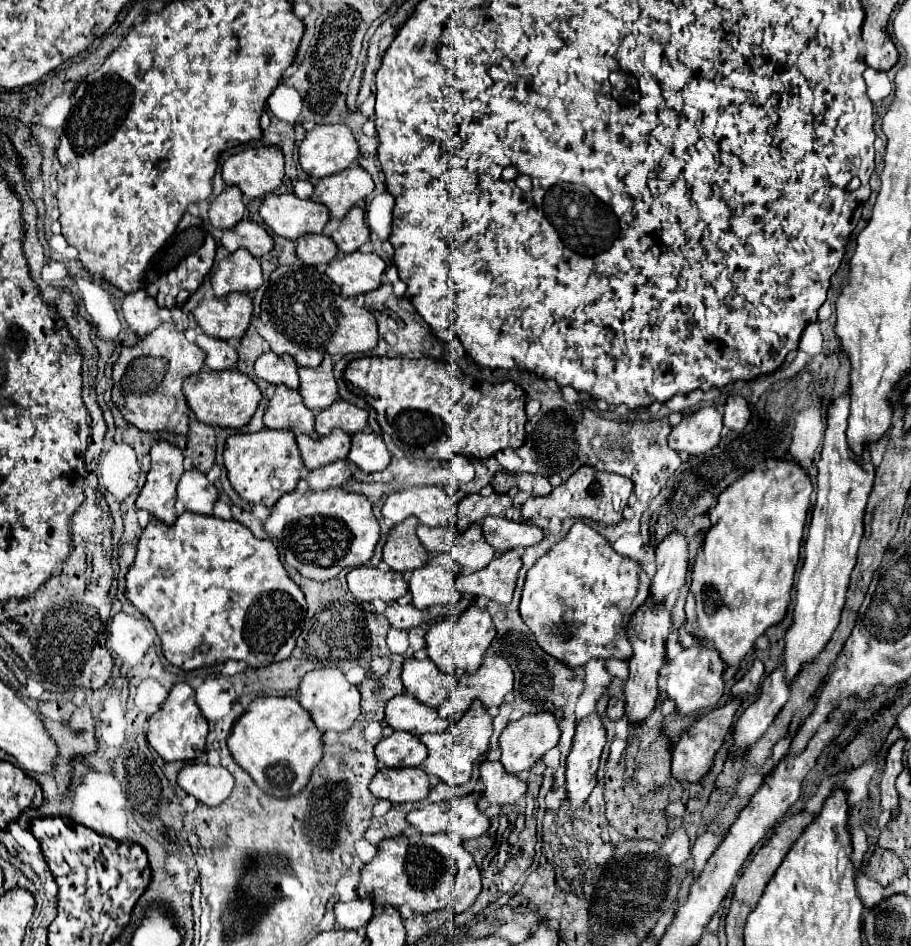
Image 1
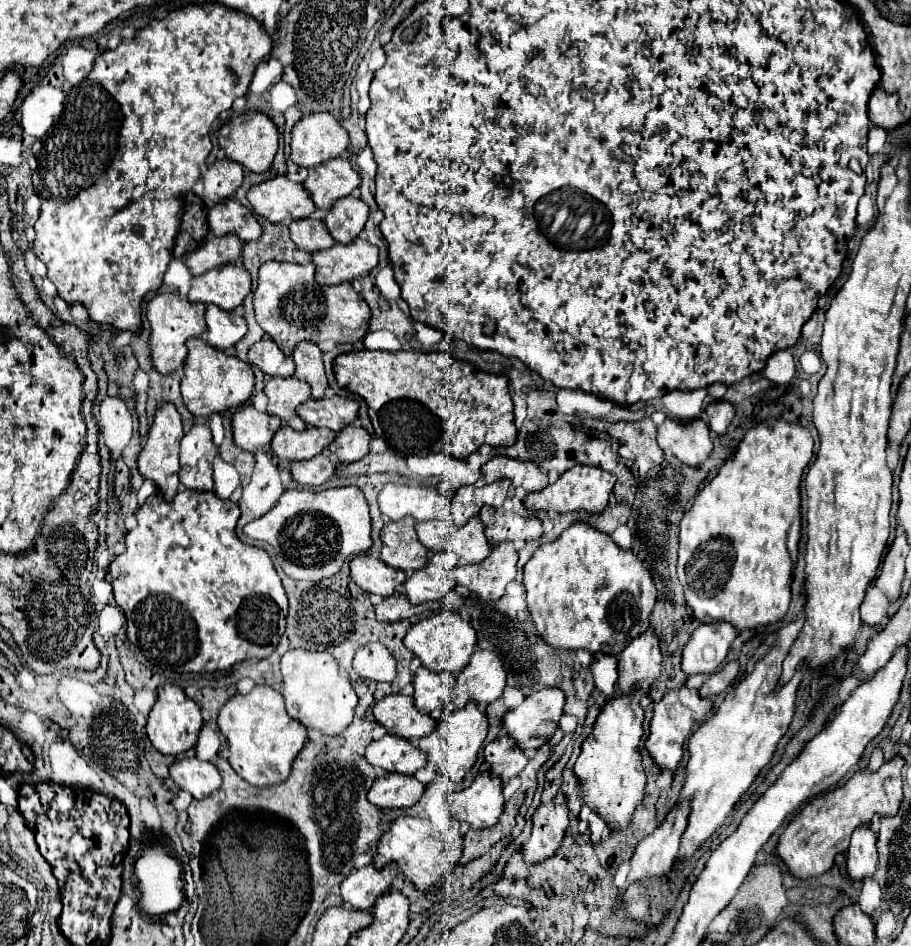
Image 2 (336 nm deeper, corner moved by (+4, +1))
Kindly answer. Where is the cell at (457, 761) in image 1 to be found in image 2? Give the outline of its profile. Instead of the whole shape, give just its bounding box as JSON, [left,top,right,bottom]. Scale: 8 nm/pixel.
[419,702,487,782]

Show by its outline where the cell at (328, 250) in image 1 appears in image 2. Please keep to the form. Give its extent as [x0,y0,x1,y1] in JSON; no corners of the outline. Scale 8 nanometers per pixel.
[289,218,335,252]

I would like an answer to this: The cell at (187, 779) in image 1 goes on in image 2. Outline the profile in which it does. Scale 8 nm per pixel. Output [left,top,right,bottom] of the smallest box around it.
[171,758,221,798]

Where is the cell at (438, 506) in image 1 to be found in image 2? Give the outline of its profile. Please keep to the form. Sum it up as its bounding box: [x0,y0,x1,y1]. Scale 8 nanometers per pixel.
[377,484,451,522]

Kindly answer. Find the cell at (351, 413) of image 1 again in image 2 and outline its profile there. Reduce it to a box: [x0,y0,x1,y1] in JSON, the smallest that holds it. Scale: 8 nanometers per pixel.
[297,396,359,430]

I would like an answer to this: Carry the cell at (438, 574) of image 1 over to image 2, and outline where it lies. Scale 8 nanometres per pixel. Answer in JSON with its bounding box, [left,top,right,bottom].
[405,552,457,604]

